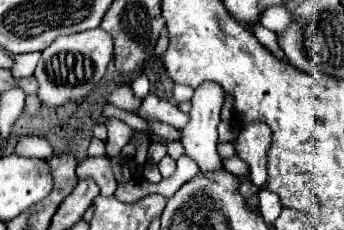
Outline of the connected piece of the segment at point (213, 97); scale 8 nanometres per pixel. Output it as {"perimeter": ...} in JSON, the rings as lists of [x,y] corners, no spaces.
{"perimeter":[[[215,81],[201,83],[195,89],[195,95],[191,99],[191,103],[193,103],[193,109],[189,111],[191,121],[181,131],[181,143],[185,147],[185,153],[199,163],[201,171],[219,169],[223,165],[221,157],[217,153],[217,123],[219,123],[219,113],[221,113],[221,107],[223,107],[223,99],[225,99],[225,91],[219,83],[215,83]]]}

